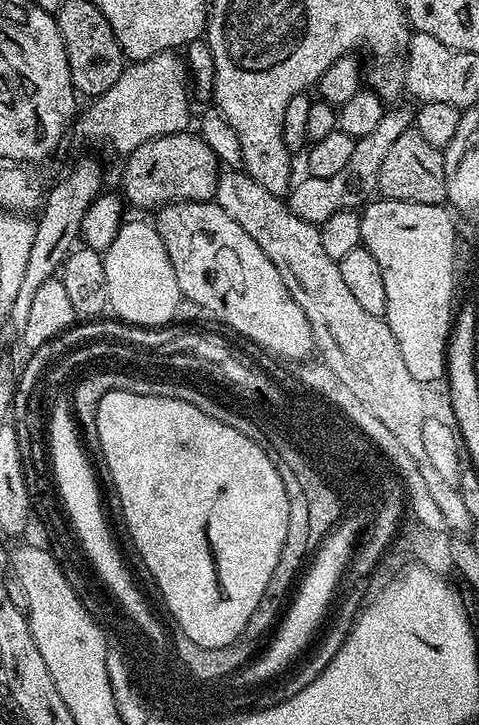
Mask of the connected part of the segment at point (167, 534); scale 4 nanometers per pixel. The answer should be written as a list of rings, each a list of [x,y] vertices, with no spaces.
[[[111,392],[106,394],[106,398],[102,398],[102,402],[98,402],[98,410],[96,411],[96,444],[102,446],[104,444],[104,461],[103,467],[110,474],[114,474],[114,486],[116,491],[114,493],[115,499],[120,501],[122,506],[122,514],[126,518],[126,526],[128,527],[128,535],[130,537],[131,547],[136,547],[136,552],[140,555],[142,563],[148,567],[148,572],[152,575],[152,580],[156,583],[156,588],[160,591],[160,596],[164,599],[162,602],[164,608],[169,608],[171,612],[176,612],[178,622],[184,634],[191,639],[192,642],[197,643],[200,647],[216,648],[216,647],[233,647],[236,644],[235,640],[245,635],[248,623],[250,622],[250,614],[254,614],[254,610],[258,610],[258,602],[262,602],[262,594],[266,590],[266,586],[270,582],[270,574],[274,574],[274,566],[278,566],[278,558],[282,554],[282,542],[286,542],[286,522],[290,518],[290,508],[282,500],[282,490],[280,483],[274,482],[274,474],[268,472],[266,462],[263,458],[258,458],[255,450],[250,450],[250,445],[247,442],[242,442],[241,436],[230,434],[220,426],[214,426],[206,419],[203,412],[198,410],[197,406],[191,405],[190,402],[178,401],[174,398],[162,398],[161,396],[145,397],[142,394],[130,394],[129,392]]]

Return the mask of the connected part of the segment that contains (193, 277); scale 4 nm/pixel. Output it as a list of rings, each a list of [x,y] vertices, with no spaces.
[[[183,200],[181,204],[161,207],[155,216],[154,223],[166,246],[166,254],[170,254],[170,266],[174,266],[174,278],[178,278],[183,299],[196,304],[205,313],[217,316],[220,324],[238,330],[238,334],[246,334],[246,338],[258,342],[258,346],[277,358],[288,362],[309,359],[307,356],[314,352],[314,341],[306,314],[302,314],[298,302],[294,302],[290,290],[286,290],[286,282],[282,282],[282,274],[278,274],[274,262],[262,254],[262,246],[258,246],[258,242],[254,242],[254,238],[250,238],[222,206],[202,200]]]

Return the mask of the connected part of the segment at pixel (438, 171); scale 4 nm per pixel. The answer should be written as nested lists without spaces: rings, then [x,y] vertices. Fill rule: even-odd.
[[[415,130],[403,132],[382,161],[376,175],[376,192],[385,200],[443,205],[448,198],[443,151],[430,146]]]

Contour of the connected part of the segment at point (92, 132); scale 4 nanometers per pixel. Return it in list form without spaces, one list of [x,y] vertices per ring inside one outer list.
[[[159,52],[157,56],[129,63],[118,78],[118,82],[114,82],[114,86],[110,86],[110,90],[106,90],[106,94],[95,97],[89,103],[92,105],[85,112],[83,109],[79,113],[74,128],[80,131],[81,138],[93,140],[96,144],[109,144],[114,151],[129,154],[147,140],[185,131],[189,127],[188,96],[190,100],[190,84],[186,79],[185,61],[180,58],[175,60],[174,57],[172,52]]]

